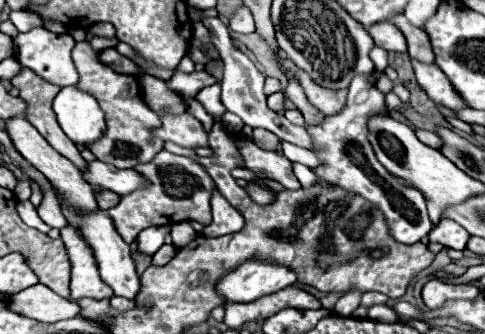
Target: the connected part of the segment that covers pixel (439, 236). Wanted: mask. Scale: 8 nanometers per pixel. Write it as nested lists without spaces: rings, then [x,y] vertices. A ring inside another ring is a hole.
[[[440,219],[428,233],[430,243],[442,243],[444,247],[452,249],[464,249],[468,237],[468,231],[464,231],[464,227],[460,227],[460,223],[454,219]]]

